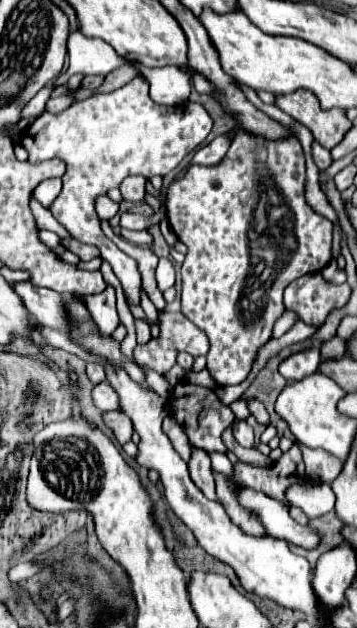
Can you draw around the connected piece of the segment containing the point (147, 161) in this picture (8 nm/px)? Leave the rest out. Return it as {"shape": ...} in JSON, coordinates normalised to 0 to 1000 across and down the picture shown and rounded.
{"shape":[[[387,119],[370,129],[359,129],[347,139],[336,139],[314,148],[252,151],[235,161],[202,164],[174,180],[123,180],[118,186],[106,186],[95,193],[95,199],[84,199],[84,205],[62,218],[62,231],[84,244],[78,256],[106,260],[106,256],[129,256],[146,250],[185,256],[190,269],[185,269],[185,279],[174,282],[174,303],[151,317],[151,323],[140,326],[140,339],[207,381],[246,387],[246,390],[269,390],[280,396],[286,412],[297,412],[314,422],[319,438],[342,451],[347,470],[364,486],[392,486],[392,467],[398,467],[398,447],[387,438],[381,416],[370,409],[359,409],[353,403],[342,403],[286,371],[280,349],[263,336],[263,317],[275,311],[297,311],[303,301],[331,298],[342,291],[342,285],[353,285],[359,279],[398,279],[409,285],[420,285],[426,279],[448,279],[448,282],[471,279],[482,269],[493,269],[510,260],[510,253],[527,244],[538,244],[583,218],[588,205],[594,205],[594,189],[560,164],[515,164],[515,167],[487,167],[487,170],[443,167],[415,151],[415,129]]]}

